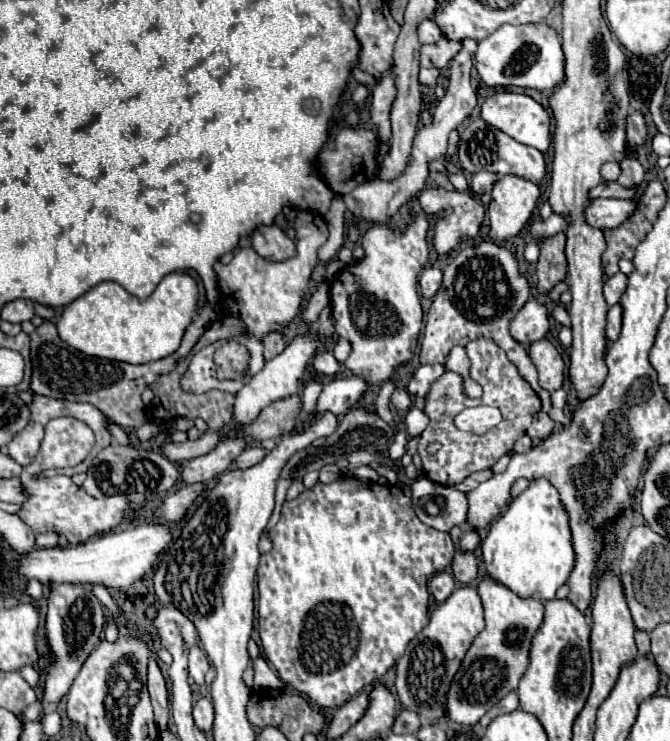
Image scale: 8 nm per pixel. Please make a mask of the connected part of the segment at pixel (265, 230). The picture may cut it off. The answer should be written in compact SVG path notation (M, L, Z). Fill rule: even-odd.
M273 223L273 225L259 225L251 235L253 249L261 253L263 257L273 257L275 261L281 261L293 253L293 241Z

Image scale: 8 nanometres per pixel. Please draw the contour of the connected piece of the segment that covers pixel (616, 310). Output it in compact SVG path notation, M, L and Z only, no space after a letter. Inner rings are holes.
M613 305L607 311L607 339L615 341L621 333L621 305Z

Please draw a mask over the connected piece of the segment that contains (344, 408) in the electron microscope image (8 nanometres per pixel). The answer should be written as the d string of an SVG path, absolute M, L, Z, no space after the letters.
M361 375L351 377L335 377L329 381L319 399L317 399L317 415L323 411L331 411L335 415L347 413L351 407L357 405L357 401L363 397L363 393L369 389L369 383Z

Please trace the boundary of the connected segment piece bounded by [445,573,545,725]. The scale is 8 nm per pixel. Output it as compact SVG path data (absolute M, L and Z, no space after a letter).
M487 573L481 577L477 591L485 607L485 629L473 639L469 651L465 653L459 671L455 673L447 689L445 701L445 721L461 725L479 723L479 719L485 715L485 711L491 709L491 705L505 697L505 693L517 689L521 673L525 673L529 665L529 645L533 633L539 629L545 611L541 601L533 597L521 599L517 593L513 593L509 587L501 585Z

